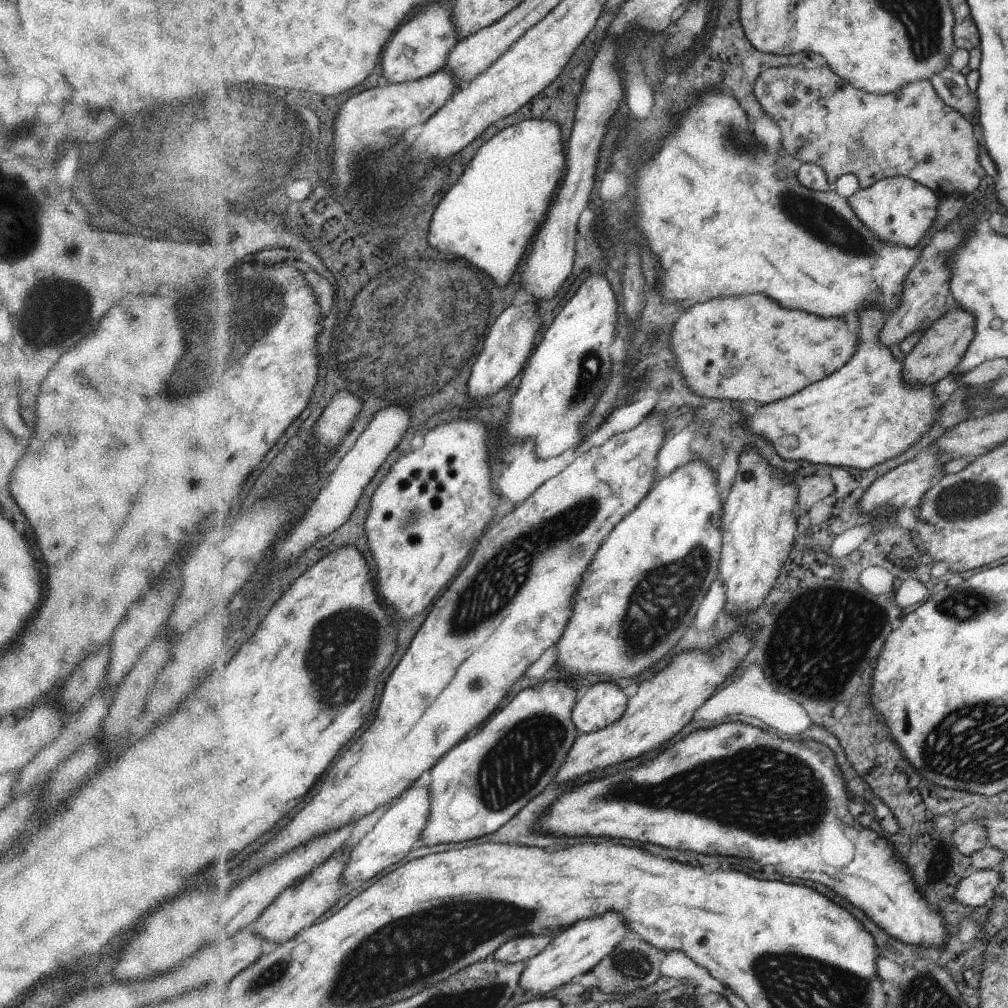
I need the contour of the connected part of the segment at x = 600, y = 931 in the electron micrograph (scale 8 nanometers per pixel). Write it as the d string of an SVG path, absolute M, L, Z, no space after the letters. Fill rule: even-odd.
M618 914L578 922L576 926L561 932L558 938L552 940L542 952L525 962L527 968L523 970L521 975L520 986L524 990L528 990L530 995L544 995L546 992L550 992L550 990L554 990L554 988L558 988L558 986L562 986L562 984L566 984L566 982L570 982L583 973L592 970L606 956L610 956L614 952L614 948L628 934L630 934L630 930L626 924L620 924Z

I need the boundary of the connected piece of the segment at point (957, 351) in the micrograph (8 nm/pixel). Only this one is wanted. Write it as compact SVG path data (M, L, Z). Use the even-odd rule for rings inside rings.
M952 308L946 316L934 322L930 330L926 330L924 336L918 340L914 350L910 350L910 354L904 358L904 378L908 378L908 384L930 386L942 380L944 376L948 376L954 370L954 366L960 362L960 358L964 356L968 344L974 340L972 326L974 326L974 318L960 308Z

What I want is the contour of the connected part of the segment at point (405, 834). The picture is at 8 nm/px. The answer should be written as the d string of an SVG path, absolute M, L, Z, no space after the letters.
M432 782L424 786L414 787L388 811L381 816L374 829L352 848L352 858L348 858L348 866L344 872L344 884L349 890L366 890L372 878L388 870L393 864L412 854L413 850L422 846L424 830L428 828L432 814Z

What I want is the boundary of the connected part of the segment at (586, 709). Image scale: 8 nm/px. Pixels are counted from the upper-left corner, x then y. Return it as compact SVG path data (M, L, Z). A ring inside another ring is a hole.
M598 682L579 694L573 719L579 734L602 730L619 720L627 710L630 694L615 682Z

